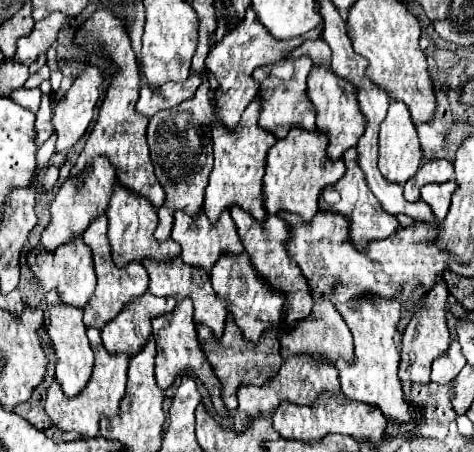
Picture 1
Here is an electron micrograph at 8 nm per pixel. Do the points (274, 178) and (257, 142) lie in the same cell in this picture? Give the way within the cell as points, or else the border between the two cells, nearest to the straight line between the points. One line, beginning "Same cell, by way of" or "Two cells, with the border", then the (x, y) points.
Two cells, with the border (268, 214), (268, 211), (264, 206), (263, 179), (266, 173), (269, 149), (273, 145), (275, 145), (277, 139)

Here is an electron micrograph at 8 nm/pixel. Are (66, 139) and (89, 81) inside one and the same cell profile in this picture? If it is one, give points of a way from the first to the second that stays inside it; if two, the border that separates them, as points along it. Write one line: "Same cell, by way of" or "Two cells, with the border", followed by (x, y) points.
Same cell, by way of (68, 115)

